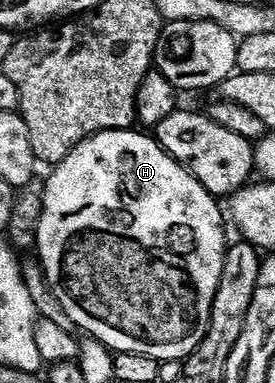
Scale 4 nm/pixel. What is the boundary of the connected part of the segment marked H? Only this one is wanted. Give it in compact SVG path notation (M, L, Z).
M121 129L119 131L98 131L88 139L84 139L61 163L51 168L52 176L46 179L43 194L41 217L37 223L35 236L35 252L44 275L51 289L67 316L85 336L92 336L107 347L110 352L129 351L142 353L157 361L164 359L183 360L202 341L202 333L206 333L206 325L210 317L210 305L214 301L214 293L218 289L218 281L224 264L226 238L224 239L224 219L220 216L217 196L211 195L197 179L191 175L187 167L183 167L166 151L161 143L157 143L151 134L140 129Z

